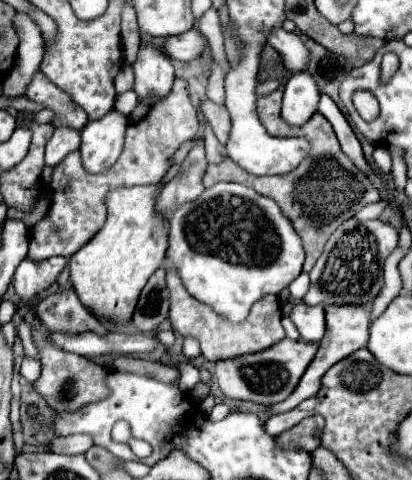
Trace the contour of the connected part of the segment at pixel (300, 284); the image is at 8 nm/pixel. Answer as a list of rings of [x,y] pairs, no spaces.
[[[300,273],[300,275],[290,283],[290,295],[292,295],[296,301],[302,301],[304,295],[308,293],[308,289],[310,289],[308,273]]]

